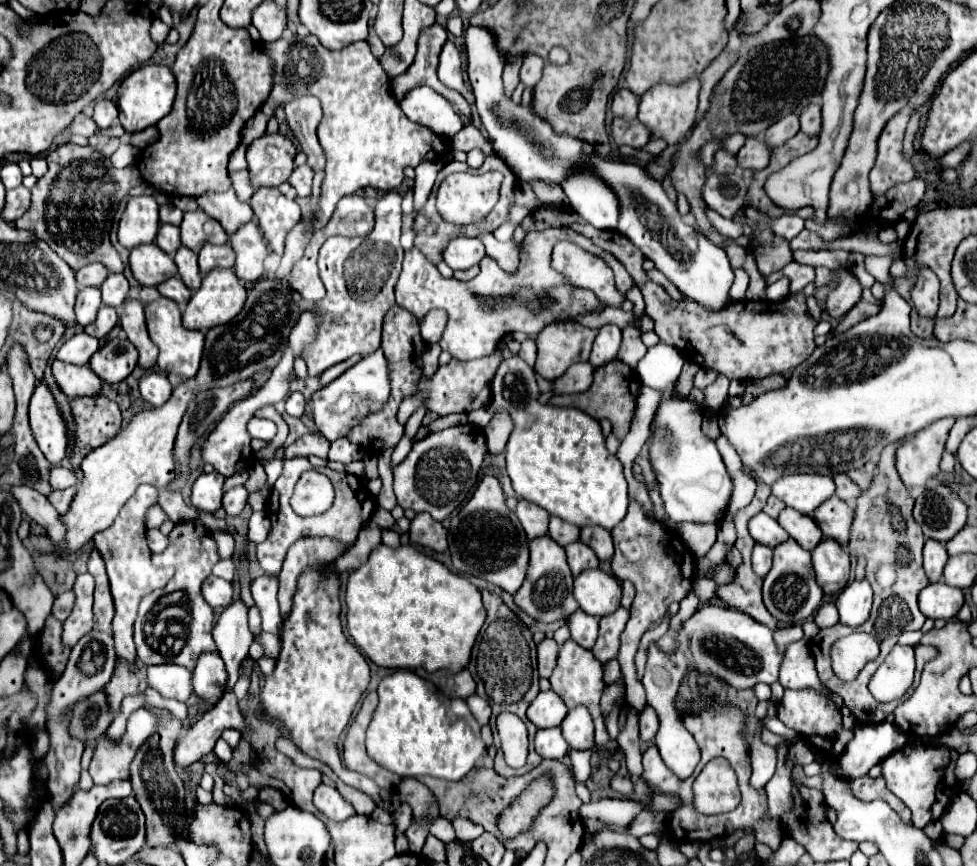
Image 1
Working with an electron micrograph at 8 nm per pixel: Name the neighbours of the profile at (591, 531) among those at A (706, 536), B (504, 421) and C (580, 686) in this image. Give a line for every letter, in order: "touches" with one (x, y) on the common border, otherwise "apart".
A: apart
B: apart
C: apart

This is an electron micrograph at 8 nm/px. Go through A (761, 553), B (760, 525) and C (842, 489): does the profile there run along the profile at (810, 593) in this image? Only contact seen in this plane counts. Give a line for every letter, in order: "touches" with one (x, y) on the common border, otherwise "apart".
A: touches (771, 565)
B: touches (780, 542)
C: apart

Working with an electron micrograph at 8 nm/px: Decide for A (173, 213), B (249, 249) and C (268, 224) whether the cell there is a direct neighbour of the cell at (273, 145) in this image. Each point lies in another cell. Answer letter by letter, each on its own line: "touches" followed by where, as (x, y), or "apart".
A: apart
B: apart
C: touches (266, 186)

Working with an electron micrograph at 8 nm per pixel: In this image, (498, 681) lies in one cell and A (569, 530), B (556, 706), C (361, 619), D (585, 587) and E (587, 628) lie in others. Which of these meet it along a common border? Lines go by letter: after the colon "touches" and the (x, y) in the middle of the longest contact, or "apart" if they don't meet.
A: apart
B: touches (527, 709)
C: touches (483, 604)
D: apart
E: apart

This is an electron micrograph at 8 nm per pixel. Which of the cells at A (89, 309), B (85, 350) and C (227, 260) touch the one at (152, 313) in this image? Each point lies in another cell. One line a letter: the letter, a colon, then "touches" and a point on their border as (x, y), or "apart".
A: apart
B: apart
C: apart

